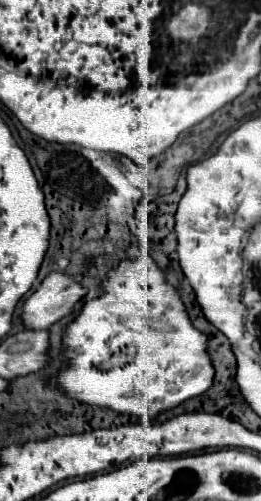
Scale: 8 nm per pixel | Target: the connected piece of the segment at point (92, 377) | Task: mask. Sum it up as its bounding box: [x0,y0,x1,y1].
[55,252,213,420]

